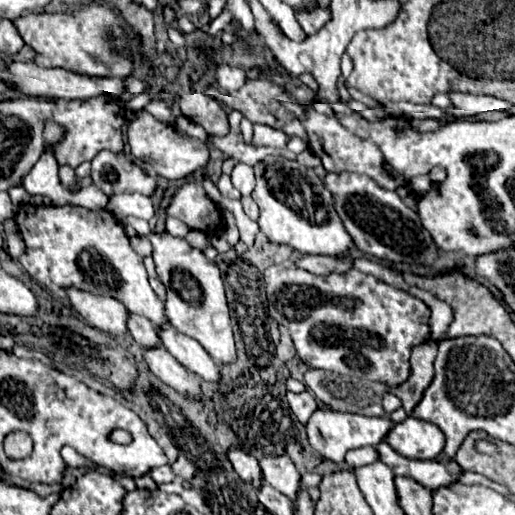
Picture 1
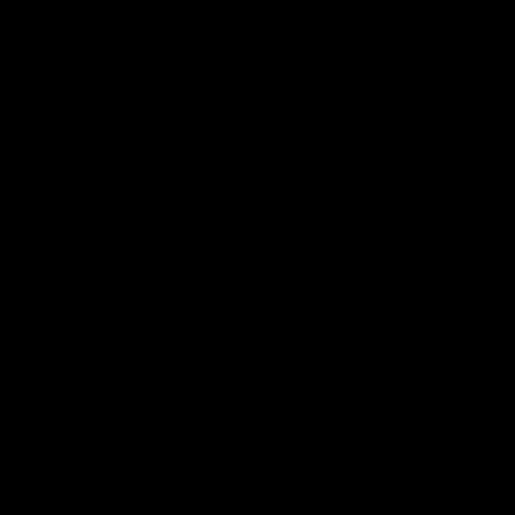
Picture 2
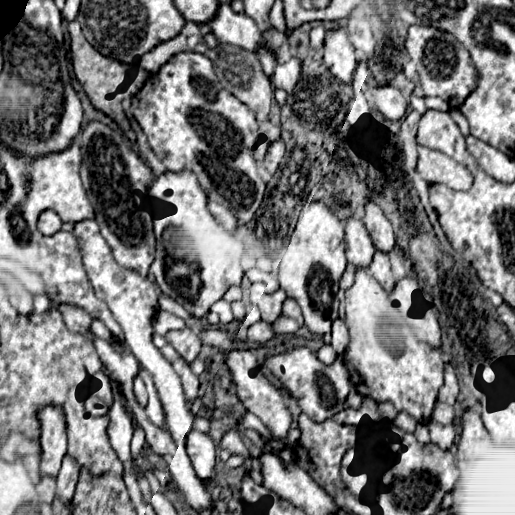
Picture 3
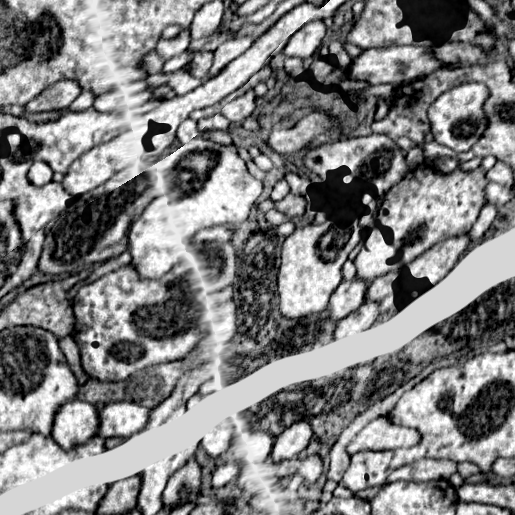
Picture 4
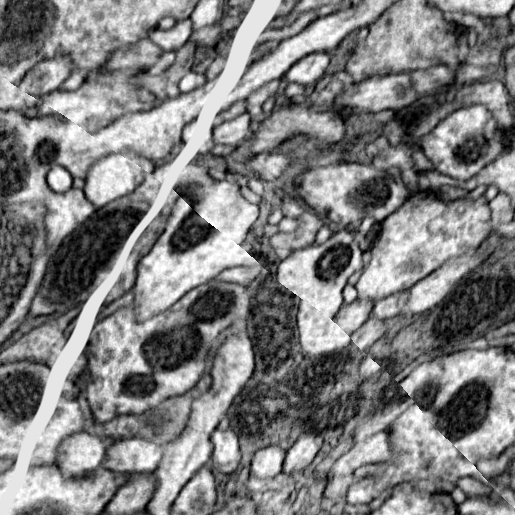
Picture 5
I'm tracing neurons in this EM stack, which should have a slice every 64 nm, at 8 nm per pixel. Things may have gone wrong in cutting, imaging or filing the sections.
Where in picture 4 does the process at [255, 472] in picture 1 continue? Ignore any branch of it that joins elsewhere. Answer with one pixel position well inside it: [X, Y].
[290, 443]

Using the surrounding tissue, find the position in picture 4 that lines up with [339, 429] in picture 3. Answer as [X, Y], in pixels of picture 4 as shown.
[414, 130]

